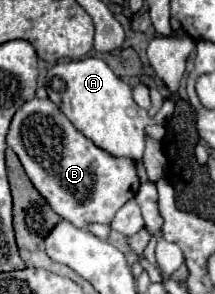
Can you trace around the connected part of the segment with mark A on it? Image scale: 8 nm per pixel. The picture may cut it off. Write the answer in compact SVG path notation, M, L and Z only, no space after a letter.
M82 58L56 64L46 74L48 98L70 118L70 122L96 146L112 156L130 156L140 160L144 154L144 128L150 124L146 110L134 98L132 88L124 84L100 58Z

